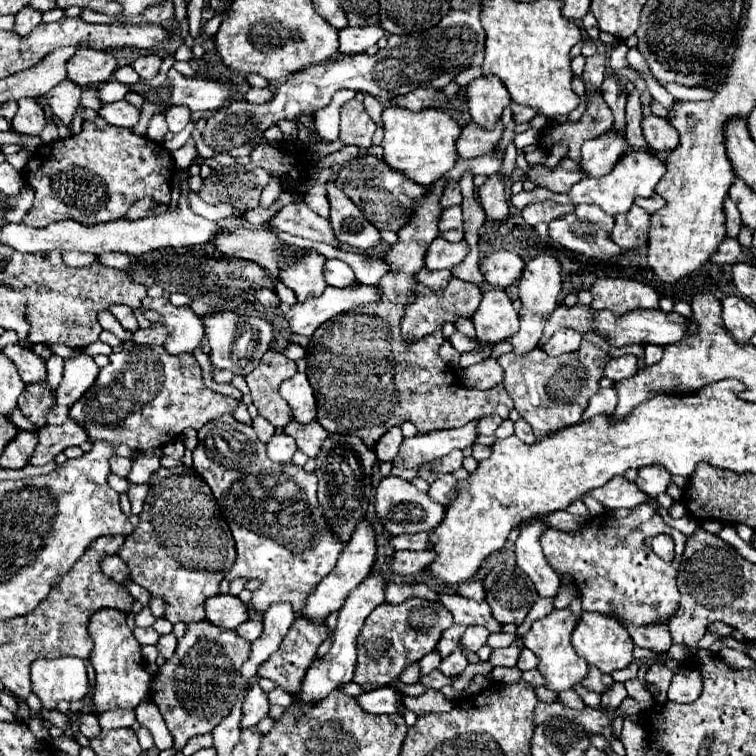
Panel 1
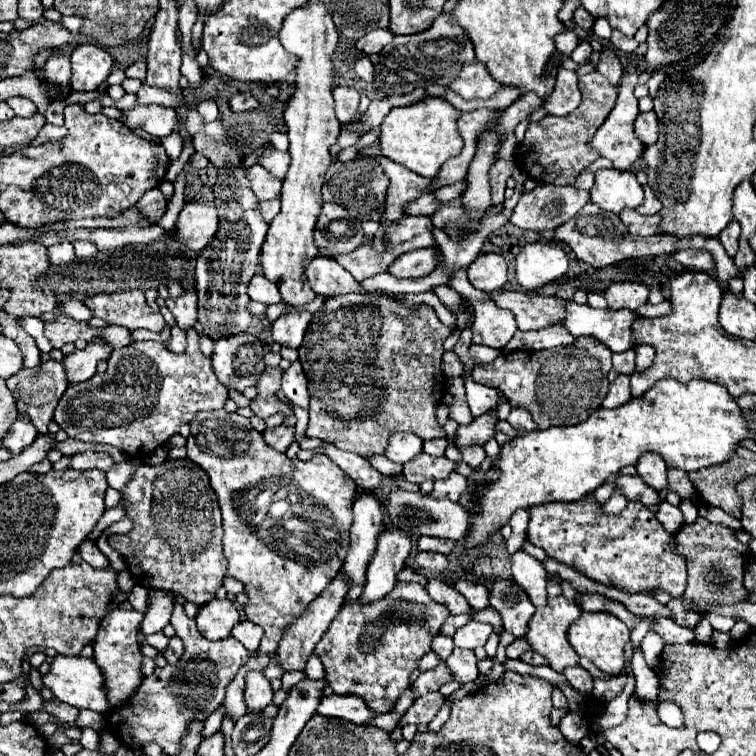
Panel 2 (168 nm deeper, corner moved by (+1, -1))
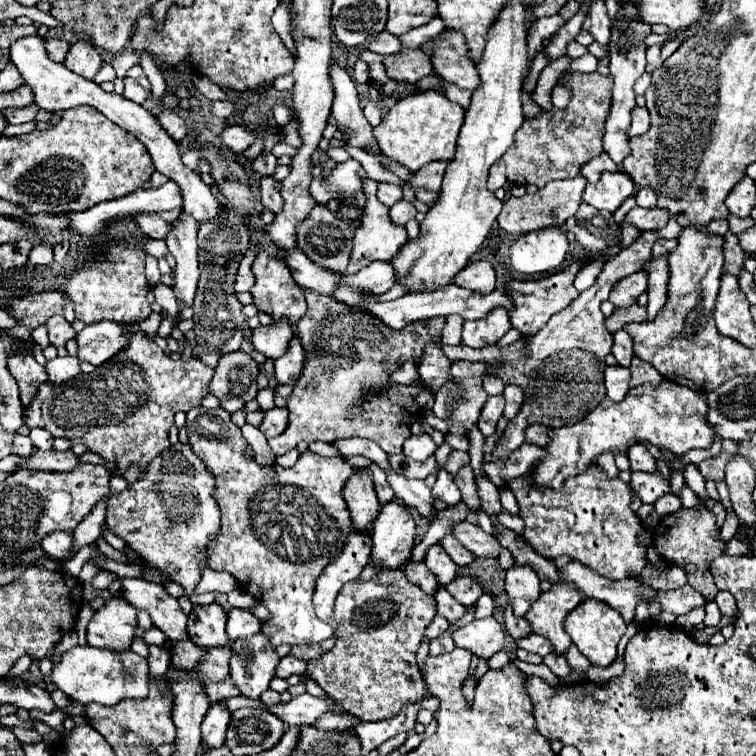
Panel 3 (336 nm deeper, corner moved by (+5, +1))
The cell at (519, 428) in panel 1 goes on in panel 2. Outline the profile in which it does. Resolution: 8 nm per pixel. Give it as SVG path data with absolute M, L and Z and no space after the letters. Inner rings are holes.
M512 409L506 421L508 421L516 431L520 431L520 433L528 433L528 431L534 431L534 429L536 429L536 423L534 423L532 417L528 415L528 411L524 411L524 409Z

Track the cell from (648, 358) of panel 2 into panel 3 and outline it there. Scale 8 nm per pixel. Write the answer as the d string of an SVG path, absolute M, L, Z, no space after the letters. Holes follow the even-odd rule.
M632 357L630 371L632 371L630 387L638 387L638 385L644 385L644 383L658 385L664 379L664 377L660 377L660 373L656 373L656 369L652 365L648 365L646 361L642 361L638 357Z

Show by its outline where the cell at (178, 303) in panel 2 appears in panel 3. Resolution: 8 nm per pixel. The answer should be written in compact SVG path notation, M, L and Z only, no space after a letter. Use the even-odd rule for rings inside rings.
M184 213L180 225L176 225L176 229L172 229L172 233L168 233L166 237L166 245L176 259L176 269L172 275L174 279L172 291L180 307L190 307L196 293L196 283L198 283L196 231L198 223Z

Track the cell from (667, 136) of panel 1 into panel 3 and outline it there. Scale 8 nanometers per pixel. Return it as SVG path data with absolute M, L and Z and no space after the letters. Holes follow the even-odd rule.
M634 107L632 111L632 125L628 129L628 135L630 137L636 137L636 135L644 135L650 127L650 117L648 117L648 109L646 107Z

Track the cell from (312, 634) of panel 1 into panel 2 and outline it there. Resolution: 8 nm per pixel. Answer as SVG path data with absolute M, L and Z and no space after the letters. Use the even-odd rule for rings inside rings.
M340 571L340 575L336 575L336 579L332 579L332 583L328 583L328 587L308 605L308 609L296 619L296 623L292 623L284 635L282 635L282 641L280 641L280 647L276 651L276 657L280 661L280 665L284 667L284 671L302 671L308 657L312 655L316 643L322 639L322 635L328 631L332 619L336 617L336 613L340 611L340 607L344 605L346 601L346 593L348 593L350 585L348 585L348 579L344 577L344 573Z

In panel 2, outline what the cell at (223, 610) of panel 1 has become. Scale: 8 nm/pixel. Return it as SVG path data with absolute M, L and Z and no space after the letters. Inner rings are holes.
M212 599L196 615L198 631L210 641L220 641L228 637L232 627L238 621L240 621L240 615L228 599Z

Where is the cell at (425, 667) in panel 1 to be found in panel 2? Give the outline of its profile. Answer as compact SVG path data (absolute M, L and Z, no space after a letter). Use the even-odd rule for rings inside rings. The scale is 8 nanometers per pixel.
M436 635L436 639L432 641L432 651L436 651L442 659L446 659L450 653L452 653L452 649L454 649L454 643L452 643L452 639L450 637L446 637L446 635Z

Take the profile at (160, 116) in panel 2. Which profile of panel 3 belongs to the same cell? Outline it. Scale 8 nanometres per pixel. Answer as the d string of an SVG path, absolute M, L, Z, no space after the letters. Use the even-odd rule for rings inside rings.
M162 109L162 111L156 115L156 119L160 121L160 125L168 131L168 135L170 135L176 143L180 143L180 141L186 137L186 133L188 133L186 121L184 121L178 113L174 113L172 109Z

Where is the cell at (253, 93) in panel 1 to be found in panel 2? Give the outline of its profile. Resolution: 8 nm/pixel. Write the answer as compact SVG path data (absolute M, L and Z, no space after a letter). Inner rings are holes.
M236 93L236 95L232 95L230 101L228 101L228 105L230 105L230 109L232 109L234 113L252 111L252 109L260 107L260 103L258 103L252 95L248 95L248 93Z

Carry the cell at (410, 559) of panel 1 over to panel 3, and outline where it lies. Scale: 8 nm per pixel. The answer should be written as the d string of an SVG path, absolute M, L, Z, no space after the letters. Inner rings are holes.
M432 545L428 549L424 563L434 573L440 585L448 585L458 573L458 565L448 557L448 553L440 545Z

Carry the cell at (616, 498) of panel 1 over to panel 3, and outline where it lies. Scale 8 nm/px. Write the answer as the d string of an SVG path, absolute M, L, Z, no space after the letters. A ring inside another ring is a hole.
M632 471L632 489L642 499L642 503L656 503L658 497L670 493L668 481L658 471L656 473Z

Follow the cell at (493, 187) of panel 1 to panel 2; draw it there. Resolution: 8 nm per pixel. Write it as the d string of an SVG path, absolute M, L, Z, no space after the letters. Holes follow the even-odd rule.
M498 159L492 169L490 169L490 185L492 185L492 203L498 205L504 201L504 191L506 191L506 179L512 175L514 161Z

